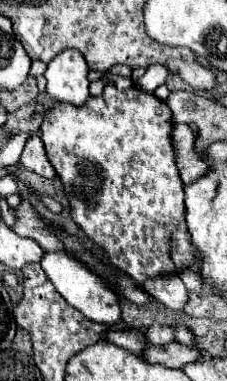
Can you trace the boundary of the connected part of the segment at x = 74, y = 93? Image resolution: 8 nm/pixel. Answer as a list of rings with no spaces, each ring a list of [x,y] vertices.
[[[63,50],[57,54],[45,70],[47,94],[57,102],[69,102],[81,106],[89,98],[89,68],[79,50]]]

